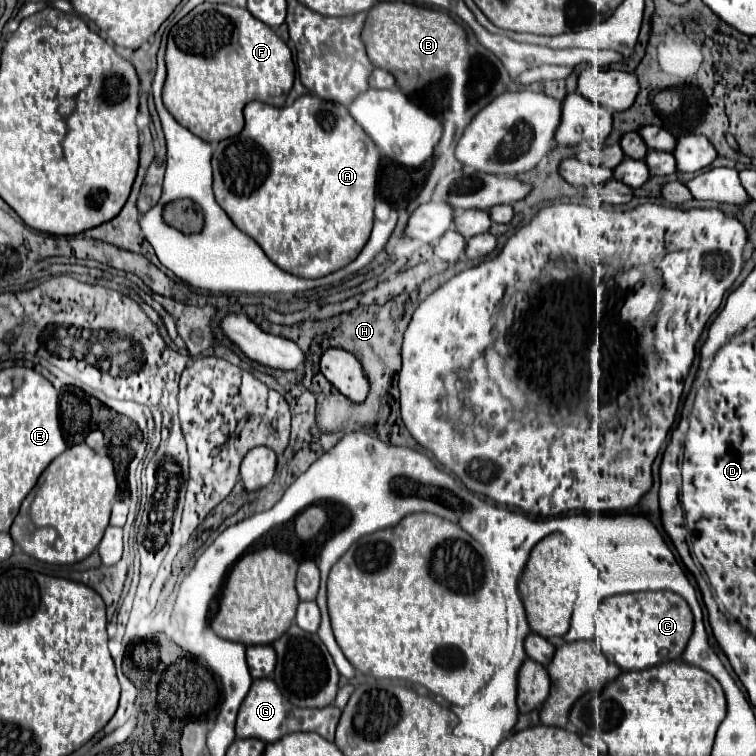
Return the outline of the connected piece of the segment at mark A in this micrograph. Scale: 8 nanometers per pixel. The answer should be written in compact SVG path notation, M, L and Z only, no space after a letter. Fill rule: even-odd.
M304 94L300 96L292 106L270 106L264 102L250 102L244 108L244 118L246 118L246 126L244 130L228 140L218 142L214 156L212 156L212 168L214 168L214 196L216 202L222 206L222 210L230 216L230 220L250 238L254 238L260 248L266 252L266 256L280 266L282 270L300 276L300 278L320 278L320 276L328 276L336 270L340 270L342 266L350 264L362 250L362 246L366 246L366 238L370 238L372 232L372 222L374 222L374 202L376 202L376 176L378 176L378 166L380 166L380 152L374 146L374 142L368 138L368 134L358 126L358 122L354 122L350 118L350 112L346 106L330 102L330 100L322 100L316 94Z

